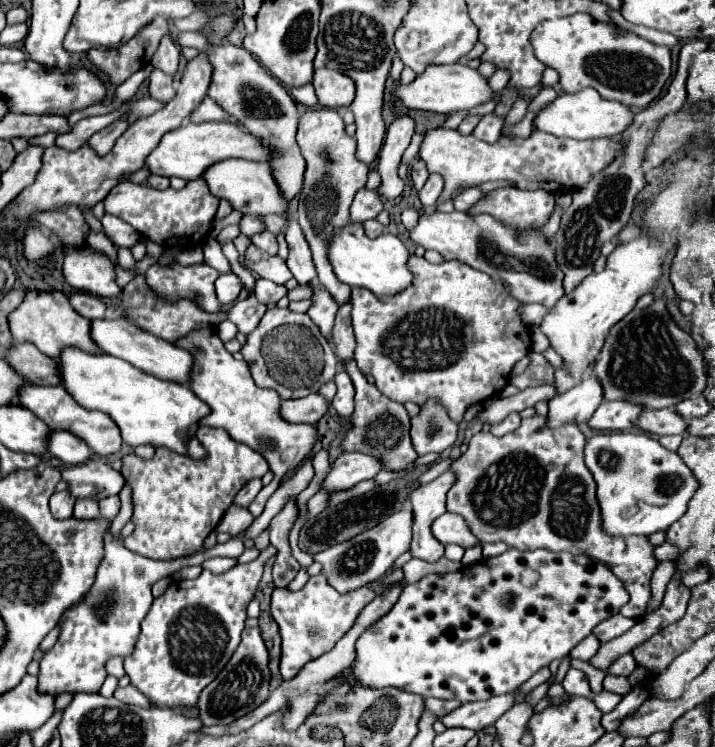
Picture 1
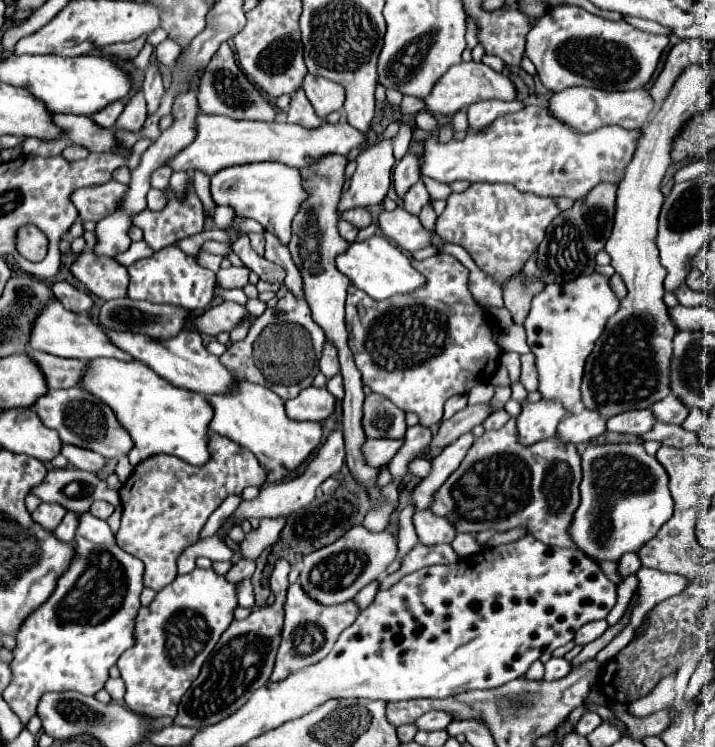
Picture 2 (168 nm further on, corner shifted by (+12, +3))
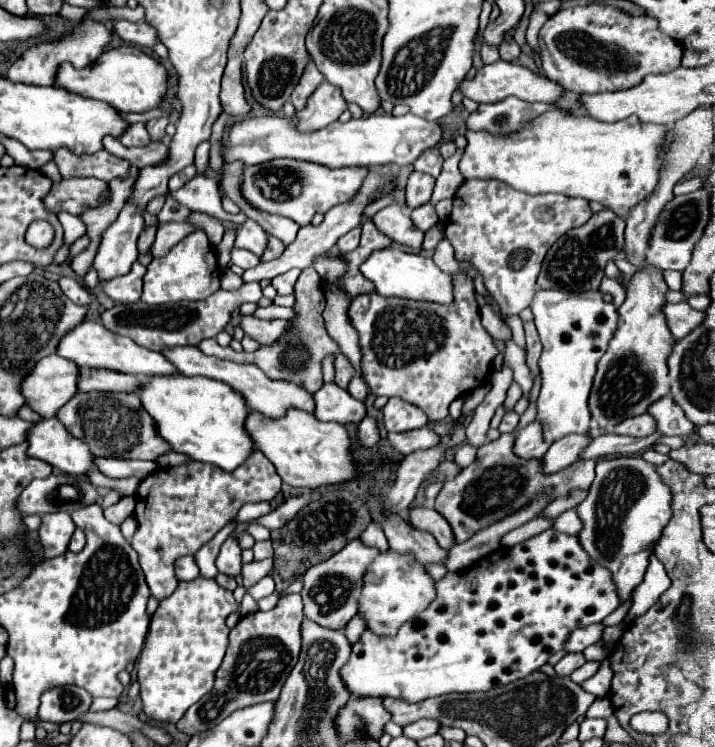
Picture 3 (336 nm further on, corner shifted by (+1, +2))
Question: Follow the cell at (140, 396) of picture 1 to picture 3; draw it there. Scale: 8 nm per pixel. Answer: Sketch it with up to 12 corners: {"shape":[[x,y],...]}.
{"shape":[[147,376],[135,394],[173,452],[233,472],[255,448],[223,382]]}

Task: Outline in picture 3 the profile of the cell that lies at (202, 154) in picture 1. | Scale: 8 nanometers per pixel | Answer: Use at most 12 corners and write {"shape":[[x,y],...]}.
{"shape":[[371,114],[301,132],[297,116],[245,118],[223,162],[293,158],[329,168],[413,164],[441,126]]}

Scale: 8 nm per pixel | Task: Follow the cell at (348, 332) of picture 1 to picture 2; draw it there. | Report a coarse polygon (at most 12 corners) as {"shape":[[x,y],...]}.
{"shape":[[326,341],[318,365],[328,379],[340,371],[338,353]]}

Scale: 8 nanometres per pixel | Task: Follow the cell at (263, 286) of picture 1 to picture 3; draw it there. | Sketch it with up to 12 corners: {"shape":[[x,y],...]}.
{"shape":[[261,286],[203,302],[115,304],[107,330],[161,352],[215,338]]}

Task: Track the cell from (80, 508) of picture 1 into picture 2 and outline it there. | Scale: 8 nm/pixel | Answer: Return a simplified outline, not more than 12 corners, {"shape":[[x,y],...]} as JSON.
{"shape":[[70,513],[62,519],[54,535],[58,541],[72,543],[78,513]]}

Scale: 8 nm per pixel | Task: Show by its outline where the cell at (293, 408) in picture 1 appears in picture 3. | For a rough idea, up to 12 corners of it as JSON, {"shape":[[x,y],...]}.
{"shape":[[337,384],[313,394],[321,422],[361,422],[365,404]]}

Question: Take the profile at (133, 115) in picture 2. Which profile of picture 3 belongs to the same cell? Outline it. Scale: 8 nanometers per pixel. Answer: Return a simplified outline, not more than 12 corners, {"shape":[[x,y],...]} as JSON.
{"shape":[[143,122],[131,124],[121,142],[125,146],[147,146],[151,136]]}

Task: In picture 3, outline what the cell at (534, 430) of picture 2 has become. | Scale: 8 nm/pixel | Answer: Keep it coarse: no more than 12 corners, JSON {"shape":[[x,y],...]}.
{"shape":[[533,420],[519,430],[515,454],[543,458],[549,450],[543,424]]}

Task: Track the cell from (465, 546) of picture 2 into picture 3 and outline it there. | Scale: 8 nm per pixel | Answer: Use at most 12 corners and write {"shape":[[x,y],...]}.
{"shape":[[533,518],[501,538],[503,548],[515,546],[547,530],[551,520]]}

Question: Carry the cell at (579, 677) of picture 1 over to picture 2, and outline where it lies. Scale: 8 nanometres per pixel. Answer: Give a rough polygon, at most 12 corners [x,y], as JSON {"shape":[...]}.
{"shape":[[552,657],[544,663],[544,679],[556,681],[570,673],[566,659]]}

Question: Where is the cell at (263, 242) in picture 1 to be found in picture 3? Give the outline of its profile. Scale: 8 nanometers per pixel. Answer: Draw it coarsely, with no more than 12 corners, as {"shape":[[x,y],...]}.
{"shape":[[269,238],[263,260],[279,258],[285,250],[277,238]]}

